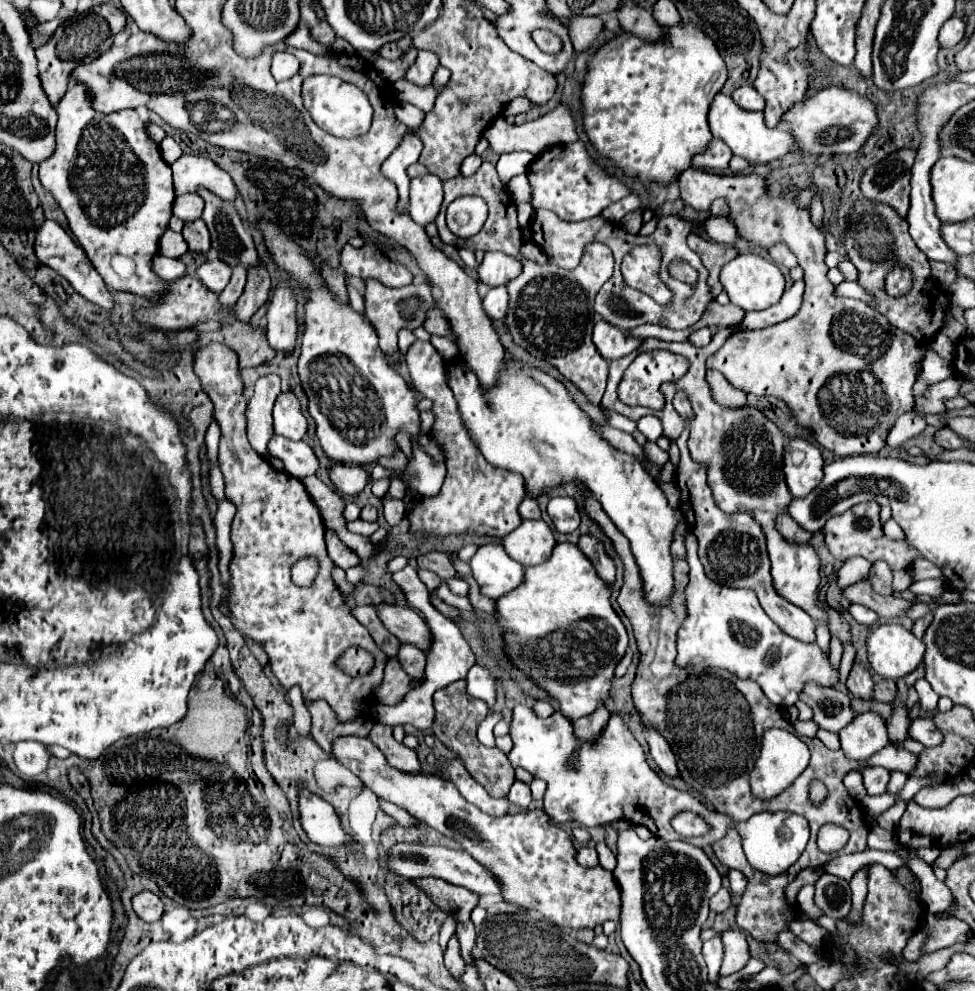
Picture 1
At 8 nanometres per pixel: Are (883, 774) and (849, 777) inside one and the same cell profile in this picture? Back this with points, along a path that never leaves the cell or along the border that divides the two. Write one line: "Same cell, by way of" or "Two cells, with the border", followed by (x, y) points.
Two cells, with the border (859, 770), (863, 776), (863, 783), (866, 787), (867, 795)

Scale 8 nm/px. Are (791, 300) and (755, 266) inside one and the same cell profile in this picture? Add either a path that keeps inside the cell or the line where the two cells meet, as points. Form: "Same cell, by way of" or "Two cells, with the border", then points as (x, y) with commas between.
Two cells, with the border (745, 312), (765, 310), (766, 308), (769, 308), (770, 306), (777, 304), (781, 300), (781, 297), (783, 296), (783, 293), (785, 293), (787, 288)

